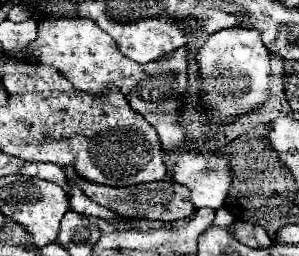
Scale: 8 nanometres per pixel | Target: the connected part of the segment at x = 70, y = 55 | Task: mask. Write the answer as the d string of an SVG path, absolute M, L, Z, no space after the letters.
M43 18L37 24L37 38L25 50L25 62L33 66L53 66L63 78L67 78L77 90L89 94L103 94L107 86L117 86L129 106L141 114L159 134L163 148L171 150L185 138L185 130L179 126L177 108L187 90L187 48L179 48L153 62L139 64L119 52L115 40L105 34L93 20L87 18Z

